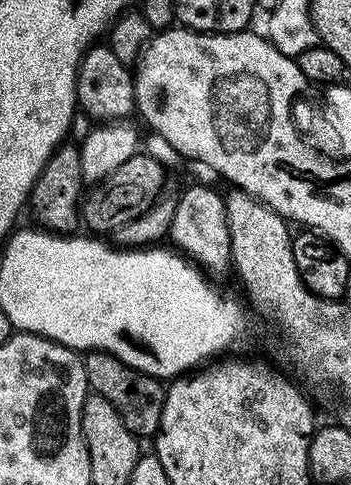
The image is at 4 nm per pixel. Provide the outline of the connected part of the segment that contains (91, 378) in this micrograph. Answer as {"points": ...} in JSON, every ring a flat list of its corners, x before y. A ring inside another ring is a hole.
{"points":[[90,351,83,356,88,386,95,394,106,397,114,409,122,417,126,429,137,437,155,436,162,421,162,405,164,404,165,384,159,379,135,371,133,367,126,366,106,351]]}

